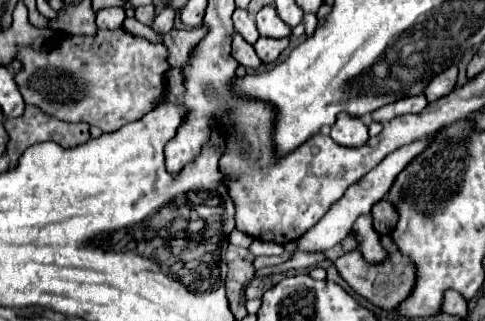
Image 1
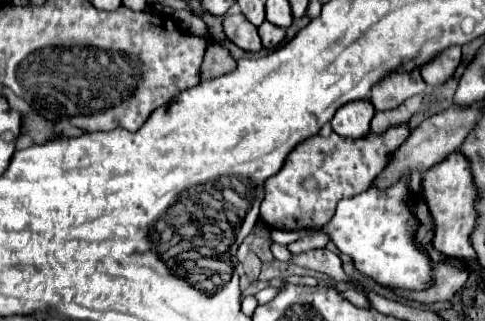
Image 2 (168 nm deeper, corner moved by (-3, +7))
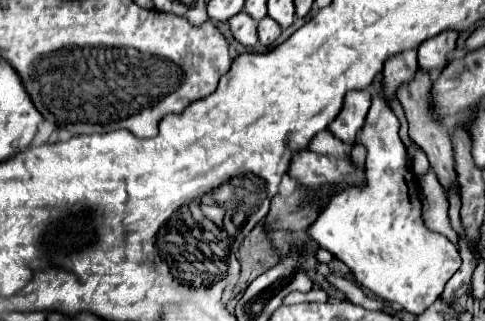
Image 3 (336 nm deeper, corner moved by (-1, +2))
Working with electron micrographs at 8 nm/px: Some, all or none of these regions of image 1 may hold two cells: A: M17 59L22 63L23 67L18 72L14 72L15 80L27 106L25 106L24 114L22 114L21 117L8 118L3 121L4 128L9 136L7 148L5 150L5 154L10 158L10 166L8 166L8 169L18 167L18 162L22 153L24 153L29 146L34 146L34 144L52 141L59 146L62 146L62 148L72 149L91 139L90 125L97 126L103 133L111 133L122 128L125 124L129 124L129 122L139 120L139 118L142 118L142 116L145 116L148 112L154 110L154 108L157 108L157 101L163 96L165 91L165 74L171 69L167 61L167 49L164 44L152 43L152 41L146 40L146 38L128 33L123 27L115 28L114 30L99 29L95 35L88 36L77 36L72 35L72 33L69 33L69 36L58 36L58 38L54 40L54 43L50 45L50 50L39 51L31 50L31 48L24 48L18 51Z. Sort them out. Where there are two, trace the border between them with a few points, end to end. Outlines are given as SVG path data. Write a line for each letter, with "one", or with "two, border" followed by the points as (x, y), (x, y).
A: two, border (27, 105), (29, 103), (37, 105), (53, 117), (63, 121), (83, 121), (89, 125)

